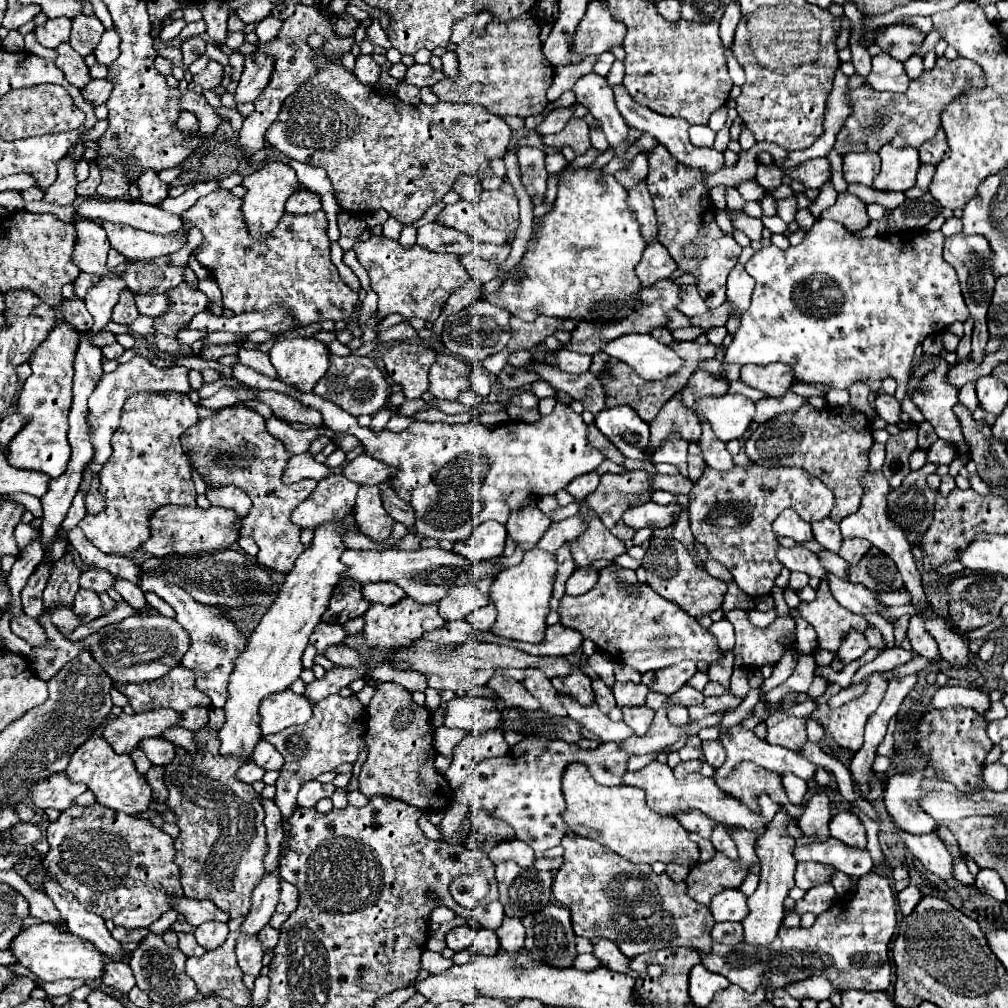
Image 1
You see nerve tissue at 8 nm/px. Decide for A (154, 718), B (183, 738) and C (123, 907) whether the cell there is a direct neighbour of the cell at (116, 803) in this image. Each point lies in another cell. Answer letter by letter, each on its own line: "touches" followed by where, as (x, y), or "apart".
A: touches (112, 747)
B: apart
C: touches (118, 811)

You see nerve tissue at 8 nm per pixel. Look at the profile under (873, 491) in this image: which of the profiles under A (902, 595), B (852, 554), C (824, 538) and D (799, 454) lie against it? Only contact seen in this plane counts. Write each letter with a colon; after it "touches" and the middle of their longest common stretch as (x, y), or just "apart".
A: touches (910, 592)
B: touches (860, 538)
C: touches (840, 531)
D: touches (861, 498)

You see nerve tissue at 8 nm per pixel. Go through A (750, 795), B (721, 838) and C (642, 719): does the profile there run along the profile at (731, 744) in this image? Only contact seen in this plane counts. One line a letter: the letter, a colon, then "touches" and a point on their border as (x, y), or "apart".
A: touches (753, 763)
B: apart
C: apart

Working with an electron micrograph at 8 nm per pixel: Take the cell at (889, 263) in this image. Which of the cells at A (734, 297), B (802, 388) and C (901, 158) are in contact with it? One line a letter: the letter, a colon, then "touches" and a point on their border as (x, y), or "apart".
A: touches (750, 299)
B: touches (810, 382)
C: apart

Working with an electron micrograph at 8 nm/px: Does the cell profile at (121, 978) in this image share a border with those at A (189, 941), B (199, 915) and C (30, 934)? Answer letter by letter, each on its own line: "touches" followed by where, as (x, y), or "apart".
A: apart
B: apart
C: touches (103, 967)

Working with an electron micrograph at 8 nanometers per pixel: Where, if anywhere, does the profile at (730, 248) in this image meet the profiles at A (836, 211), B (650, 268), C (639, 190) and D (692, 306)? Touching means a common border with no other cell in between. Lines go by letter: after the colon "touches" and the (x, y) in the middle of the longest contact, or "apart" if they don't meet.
A: apart
B: touches (668, 252)
C: touches (653, 207)
D: touches (702, 297)

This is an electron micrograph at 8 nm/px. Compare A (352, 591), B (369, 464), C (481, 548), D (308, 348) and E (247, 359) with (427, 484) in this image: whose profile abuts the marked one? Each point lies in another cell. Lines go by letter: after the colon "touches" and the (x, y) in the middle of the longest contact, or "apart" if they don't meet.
A: apart
B: touches (384, 462)
C: touches (478, 525)
D: touches (294, 386)
E: touches (258, 371)

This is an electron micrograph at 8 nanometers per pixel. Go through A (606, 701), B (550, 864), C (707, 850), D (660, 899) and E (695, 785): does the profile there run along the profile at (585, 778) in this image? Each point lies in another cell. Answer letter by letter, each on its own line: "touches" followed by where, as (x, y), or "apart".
A: apart
B: apart
C: touches (698, 852)
D: touches (621, 855)
E: touches (646, 801)

